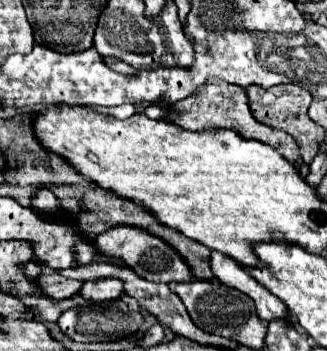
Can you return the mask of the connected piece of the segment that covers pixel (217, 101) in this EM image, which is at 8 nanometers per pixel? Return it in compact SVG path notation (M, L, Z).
M214 76L208 78L206 84L196 88L196 92L192 96L188 96L188 98L184 98L180 102L174 102L172 110L166 110L164 120L172 122L172 124L178 124L178 126L182 126L186 130L202 130L202 128L208 128L208 126L230 128L238 136L242 136L246 140L258 140L262 144L274 146L280 156L284 156L288 162L292 162L296 166L296 170L300 172L302 178L308 176L308 166L302 164L298 144L292 140L292 136L282 132L282 130L258 124L258 120L254 120L254 116L248 112L248 100L246 100L246 94L242 92L242 88L232 86L232 84L228 84L228 82L220 80L220 78L214 78Z

